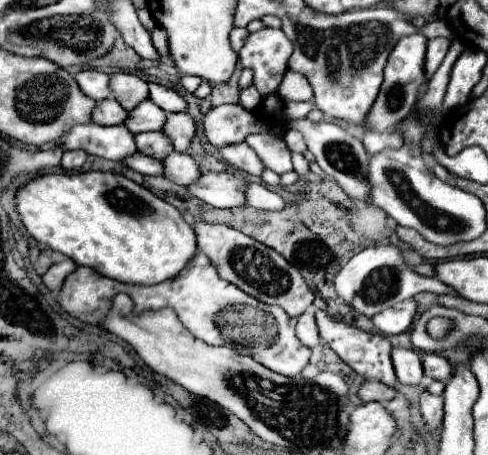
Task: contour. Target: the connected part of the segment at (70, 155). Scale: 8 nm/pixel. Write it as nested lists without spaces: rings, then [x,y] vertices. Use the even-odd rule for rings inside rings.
[[[65,151],[63,153],[63,161],[61,161],[61,167],[65,171],[77,171],[81,169],[81,165],[85,163],[87,159],[87,153],[85,151]]]

